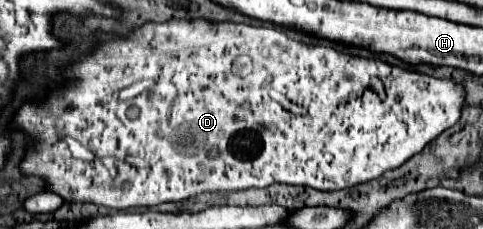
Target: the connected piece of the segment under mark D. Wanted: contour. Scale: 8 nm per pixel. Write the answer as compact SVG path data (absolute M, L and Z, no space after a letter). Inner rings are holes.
M204 19L196 21L170 21L170 23L146 23L144 27L136 29L128 39L116 37L116 35L100 35L100 45L96 51L88 57L82 57L74 67L66 69L66 77L70 83L64 89L54 91L44 105L26 103L18 115L16 125L28 131L28 135L36 137L34 149L26 149L26 157L20 163L20 169L26 175L38 175L44 177L48 183L48 191L58 193L66 203L98 203L112 209L130 209L130 207L154 207L168 201L182 201L192 195L200 195L206 191L242 191L250 187L268 187L272 183L288 183L288 185L306 185L322 191L334 191L344 189L348 185L358 185L370 179L380 177L388 169L400 167L404 161L408 161L412 155L420 153L428 141L438 137L444 129L452 127L460 119L460 109L464 105L464 89L456 85L452 79L434 79L428 75L420 75L410 69L392 67L382 61L370 61L362 57L352 57L338 53L336 49L316 49L302 45L288 37L282 29L256 29L250 25L238 25L238 23L208 23ZM238 55L250 55L254 63L254 71L248 77L232 75L232 61ZM372 79L380 79L384 85L382 97L376 95L368 85L374 85ZM150 81L150 87L142 91L138 97L132 99L132 105L126 105L126 101L120 101L120 91L140 83ZM270 91L278 91L278 101L272 99ZM66 137L76 139L80 145L84 145L92 153L92 161L80 161L72 155ZM106 159L114 161L114 175L106 167Z

